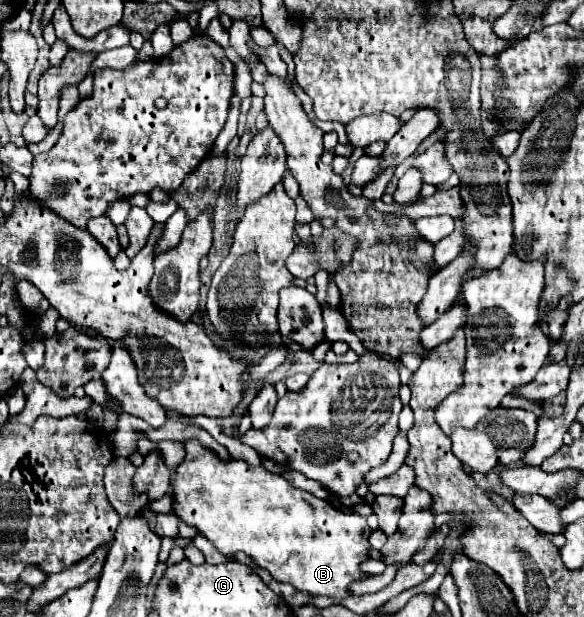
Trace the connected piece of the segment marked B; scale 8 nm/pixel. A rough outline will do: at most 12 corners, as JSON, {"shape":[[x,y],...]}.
{"shape":[[199,441],[175,515],[223,555],[345,599],[371,577],[363,517]]}

